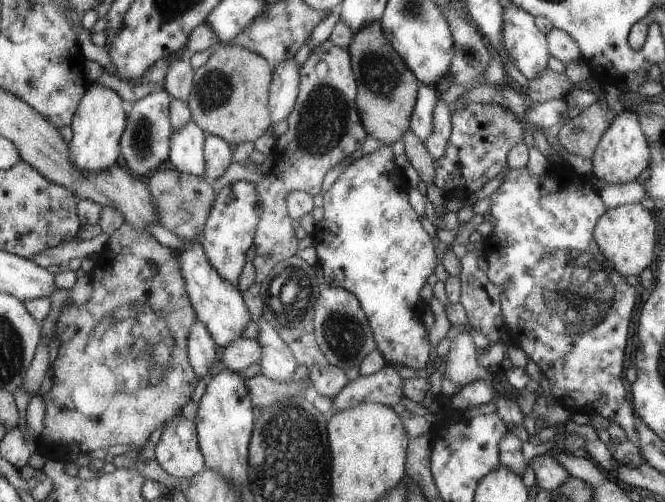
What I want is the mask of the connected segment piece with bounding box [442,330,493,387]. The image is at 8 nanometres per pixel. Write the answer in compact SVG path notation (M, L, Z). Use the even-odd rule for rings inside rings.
M468 331L459 333L451 341L442 375L449 382L462 387L476 379L488 382L493 379L493 376L475 361L477 348L473 345Z

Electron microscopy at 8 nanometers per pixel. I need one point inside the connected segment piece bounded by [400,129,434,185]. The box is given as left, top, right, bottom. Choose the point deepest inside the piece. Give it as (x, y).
(416, 153)

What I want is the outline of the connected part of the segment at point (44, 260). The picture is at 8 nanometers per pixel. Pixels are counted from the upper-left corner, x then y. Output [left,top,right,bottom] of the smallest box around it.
[30,232,110,267]

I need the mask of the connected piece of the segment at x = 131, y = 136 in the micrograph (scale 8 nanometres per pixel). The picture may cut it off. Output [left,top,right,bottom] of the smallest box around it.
[120,89,172,179]

